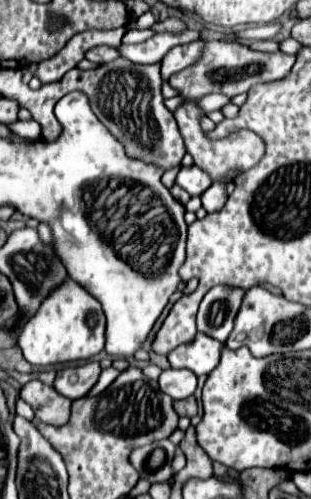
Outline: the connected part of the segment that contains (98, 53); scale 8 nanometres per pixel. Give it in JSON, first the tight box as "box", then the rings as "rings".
{"box":[87,45,119,63],"rings":[[[105,45],[93,47],[93,49],[87,51],[87,59],[93,61],[93,63],[109,63],[109,61],[113,61],[113,59],[117,59],[117,57],[119,57],[117,49],[105,47]]]}

